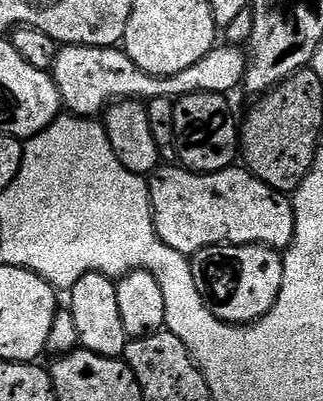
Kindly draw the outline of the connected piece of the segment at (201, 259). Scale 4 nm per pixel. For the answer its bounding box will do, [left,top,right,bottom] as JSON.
[189,246,283,326]

